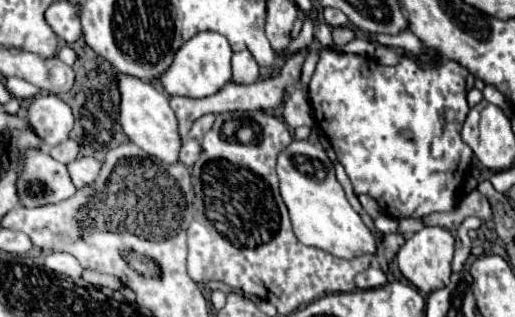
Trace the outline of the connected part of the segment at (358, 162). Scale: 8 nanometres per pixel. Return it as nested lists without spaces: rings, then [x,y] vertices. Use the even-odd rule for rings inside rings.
[[[321,49],[317,69],[315,69],[311,83],[309,83],[309,99],[311,99],[311,107],[315,111],[315,119],[317,119],[319,127],[323,129],[327,139],[331,141],[331,147],[337,153],[337,161],[341,161],[341,165],[345,167],[347,175],[351,179],[355,195],[363,195],[363,193],[369,195],[371,199],[375,199],[379,203],[379,207],[385,215],[395,217],[395,219],[405,219],[405,217],[423,219],[429,213],[447,213],[447,211],[453,211],[457,207],[457,189],[463,185],[465,175],[469,173],[469,167],[471,167],[471,157],[473,157],[473,151],[461,139],[461,123],[465,121],[465,115],[469,111],[467,99],[465,99],[467,75],[469,75],[469,71],[465,67],[461,67],[455,61],[447,61],[447,59],[439,67],[433,67],[433,71],[425,71],[415,59],[409,59],[409,55],[403,55],[399,65],[387,67],[387,65],[377,63],[375,59],[349,55],[349,53],[337,53],[333,49]]]

